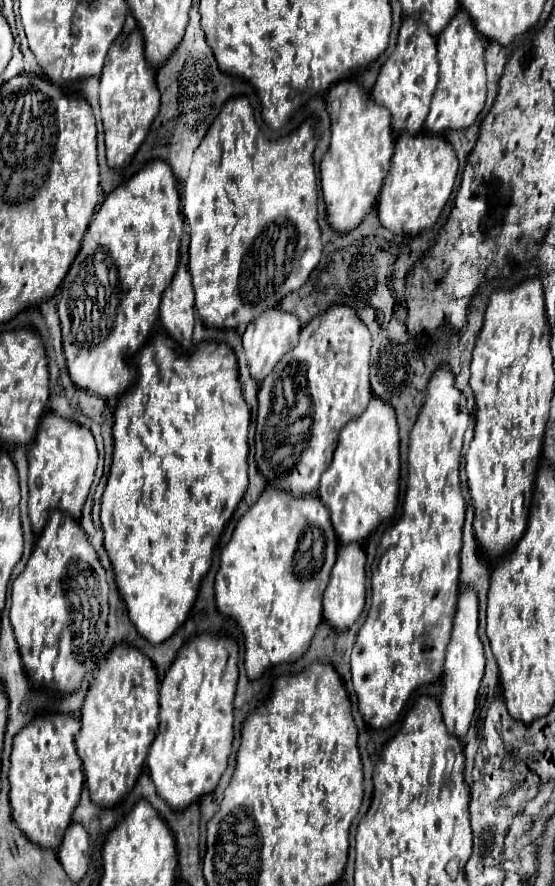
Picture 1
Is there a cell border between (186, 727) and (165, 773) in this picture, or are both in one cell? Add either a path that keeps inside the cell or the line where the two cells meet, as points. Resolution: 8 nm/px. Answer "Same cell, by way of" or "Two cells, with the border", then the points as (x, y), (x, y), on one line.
Same cell, by way of (167, 741)

